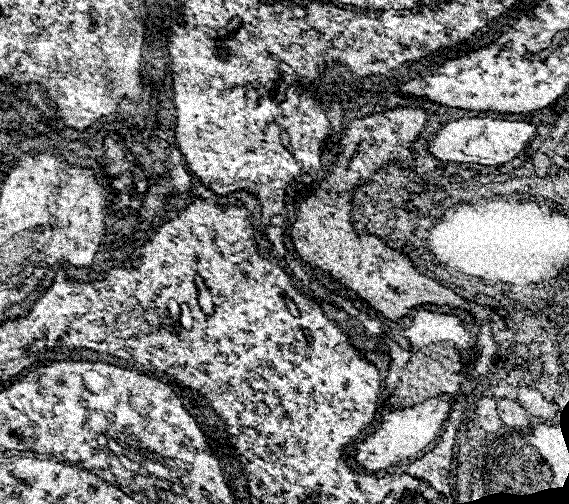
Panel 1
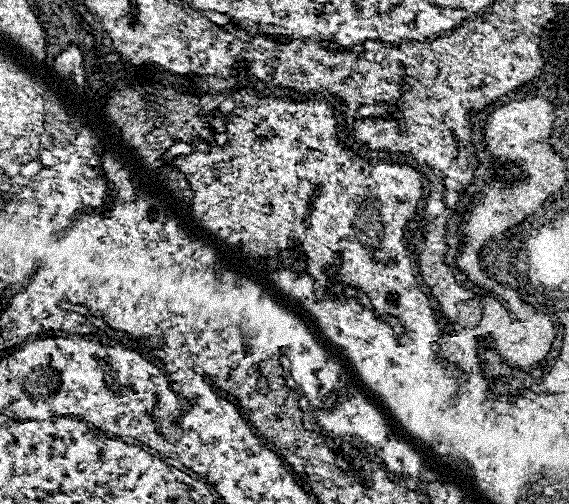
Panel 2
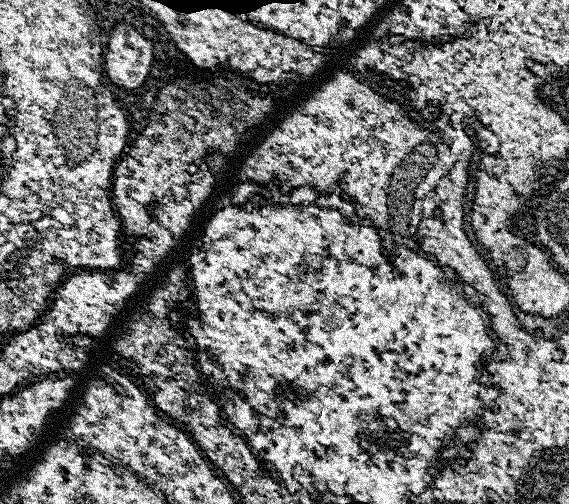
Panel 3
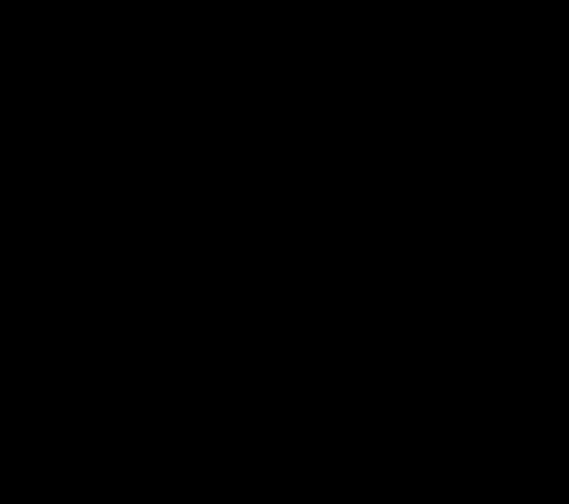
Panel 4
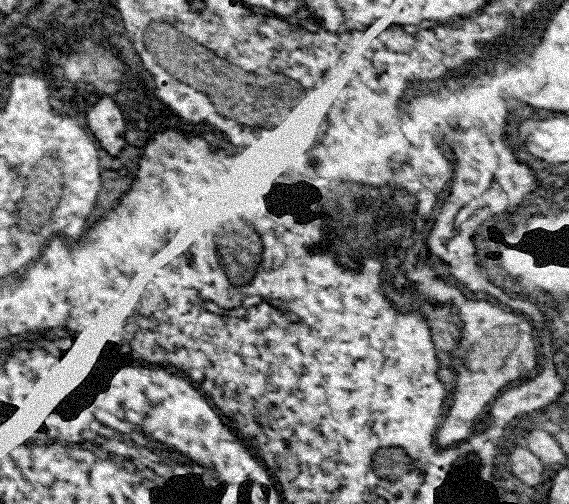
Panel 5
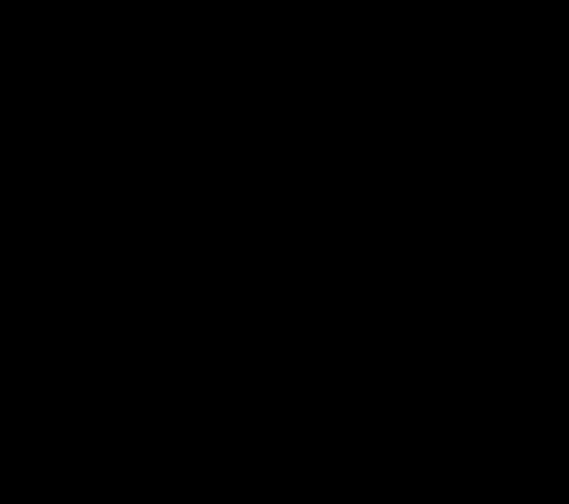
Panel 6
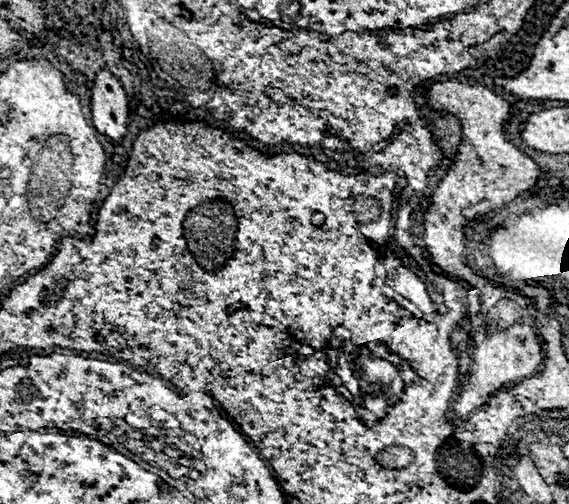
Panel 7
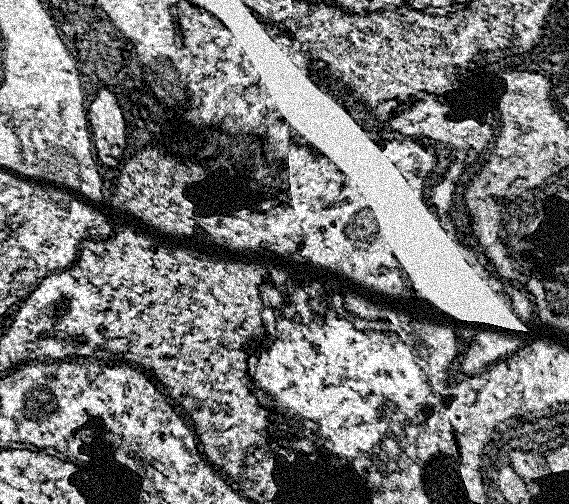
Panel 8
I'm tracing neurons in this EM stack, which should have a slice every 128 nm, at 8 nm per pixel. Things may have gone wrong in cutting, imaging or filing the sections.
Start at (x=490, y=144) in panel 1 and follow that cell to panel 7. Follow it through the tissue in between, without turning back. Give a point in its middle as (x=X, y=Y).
(x=565, y=130)

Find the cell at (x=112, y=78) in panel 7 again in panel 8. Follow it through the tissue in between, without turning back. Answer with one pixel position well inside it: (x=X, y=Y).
(x=106, y=120)

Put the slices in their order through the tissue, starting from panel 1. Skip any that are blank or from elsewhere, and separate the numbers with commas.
1, 5, 7, 8, 2, 3

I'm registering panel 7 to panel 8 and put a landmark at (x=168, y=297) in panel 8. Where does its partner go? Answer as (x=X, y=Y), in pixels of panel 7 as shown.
(x=147, y=295)

